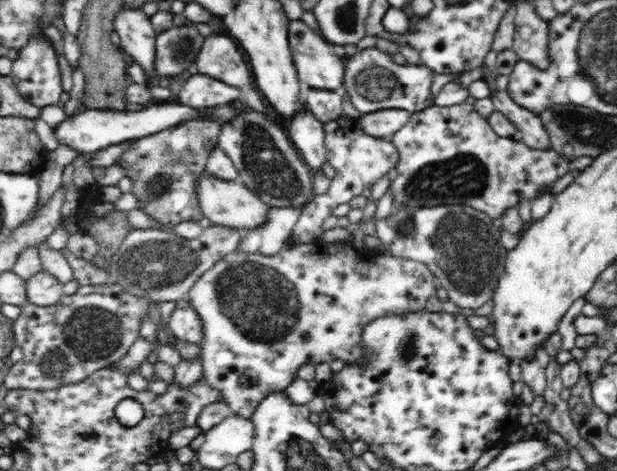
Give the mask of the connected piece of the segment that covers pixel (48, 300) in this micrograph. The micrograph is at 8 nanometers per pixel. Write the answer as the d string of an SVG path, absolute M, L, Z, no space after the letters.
M46 270L34 273L25 280L27 301L34 306L48 307L60 302L65 294L62 292L63 283Z

